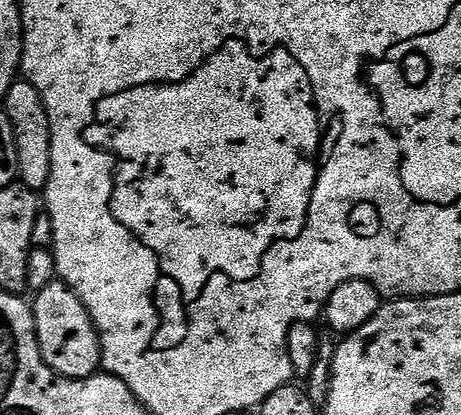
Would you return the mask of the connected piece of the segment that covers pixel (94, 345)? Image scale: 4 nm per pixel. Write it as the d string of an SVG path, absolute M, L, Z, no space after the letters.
M55 282L37 289L34 309L34 329L38 335L38 345L44 362L54 372L73 380L86 380L99 371L102 362L102 344L94 328L94 320L80 302L80 298L71 292L67 285Z

